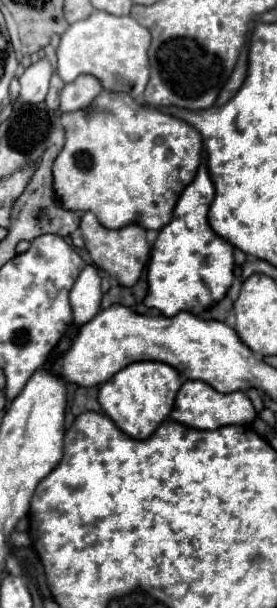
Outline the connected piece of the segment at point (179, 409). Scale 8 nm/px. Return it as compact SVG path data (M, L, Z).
M186 380L178 390L176 404L170 416L174 422L180 422L196 430L216 430L230 424L252 424L256 418L256 410L244 392L220 394L202 380Z

